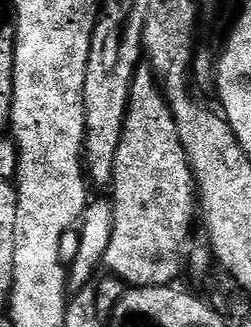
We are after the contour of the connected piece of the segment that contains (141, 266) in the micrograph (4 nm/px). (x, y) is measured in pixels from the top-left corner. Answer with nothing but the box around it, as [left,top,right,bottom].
[102,66,197,287]

